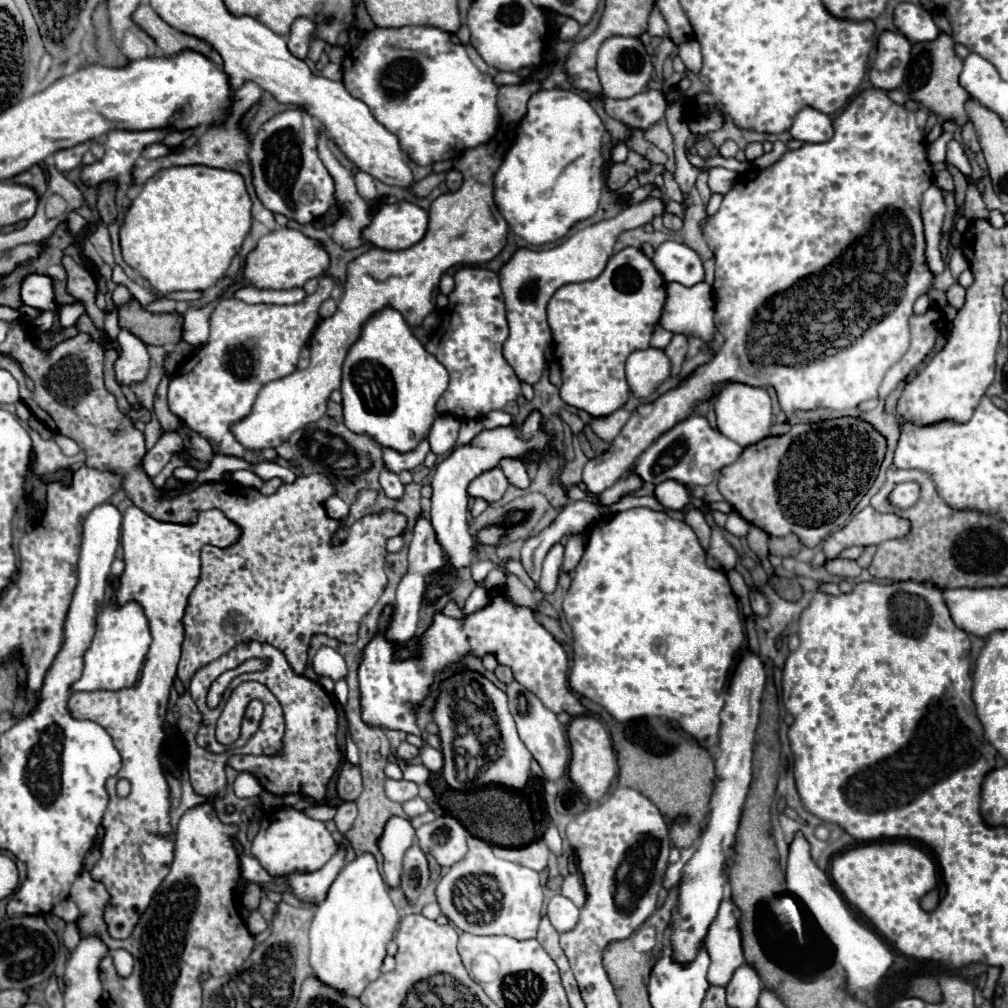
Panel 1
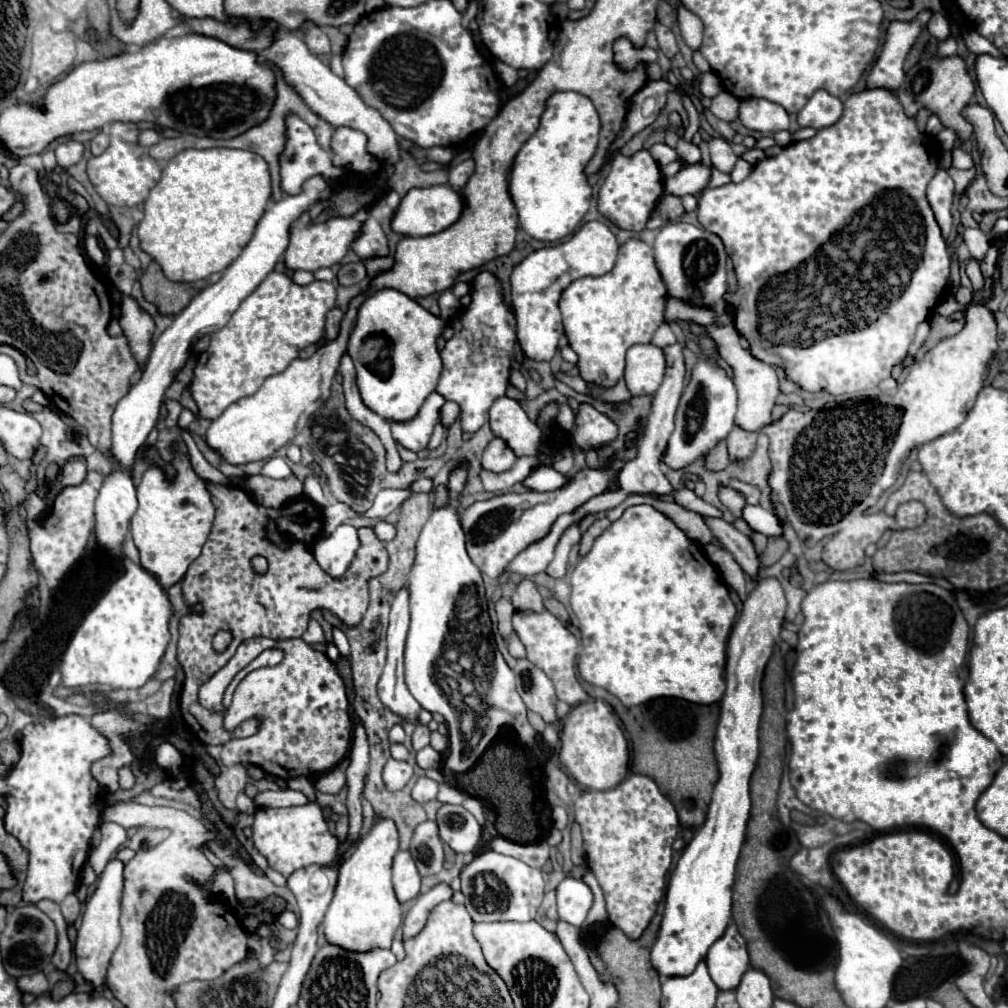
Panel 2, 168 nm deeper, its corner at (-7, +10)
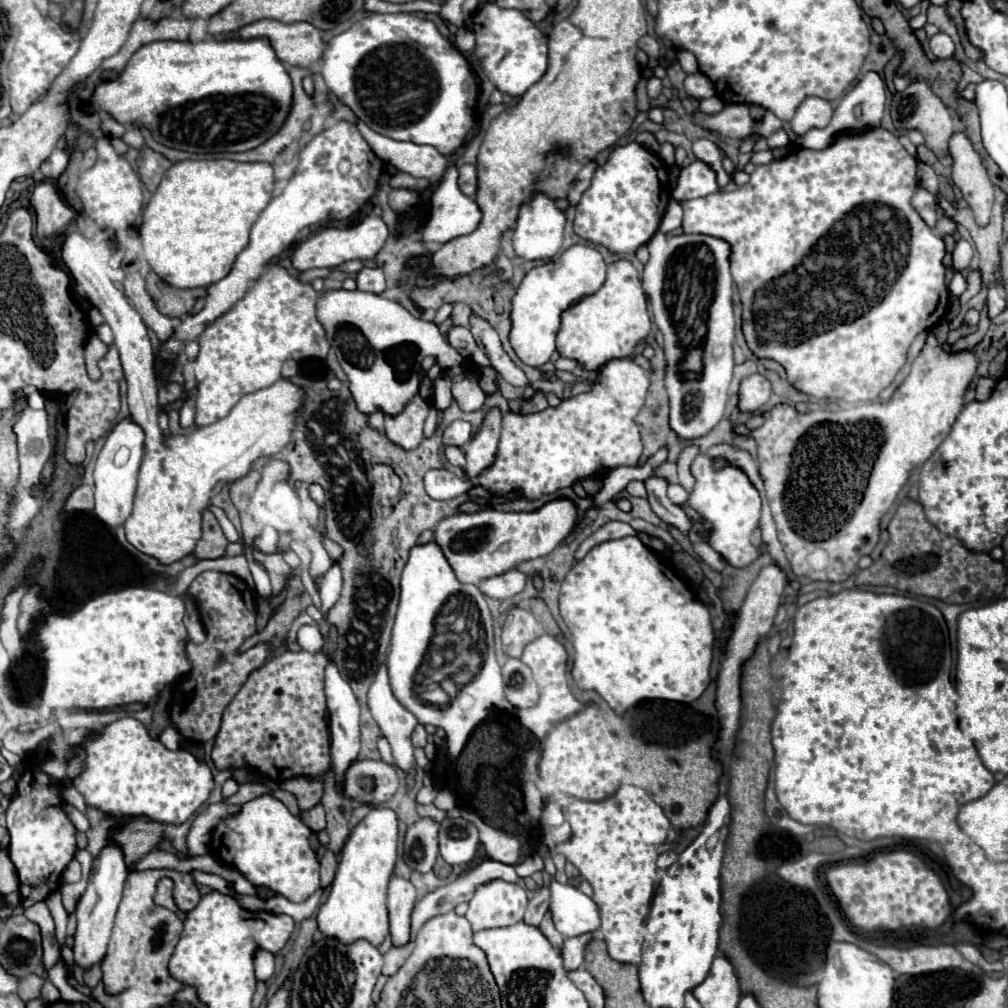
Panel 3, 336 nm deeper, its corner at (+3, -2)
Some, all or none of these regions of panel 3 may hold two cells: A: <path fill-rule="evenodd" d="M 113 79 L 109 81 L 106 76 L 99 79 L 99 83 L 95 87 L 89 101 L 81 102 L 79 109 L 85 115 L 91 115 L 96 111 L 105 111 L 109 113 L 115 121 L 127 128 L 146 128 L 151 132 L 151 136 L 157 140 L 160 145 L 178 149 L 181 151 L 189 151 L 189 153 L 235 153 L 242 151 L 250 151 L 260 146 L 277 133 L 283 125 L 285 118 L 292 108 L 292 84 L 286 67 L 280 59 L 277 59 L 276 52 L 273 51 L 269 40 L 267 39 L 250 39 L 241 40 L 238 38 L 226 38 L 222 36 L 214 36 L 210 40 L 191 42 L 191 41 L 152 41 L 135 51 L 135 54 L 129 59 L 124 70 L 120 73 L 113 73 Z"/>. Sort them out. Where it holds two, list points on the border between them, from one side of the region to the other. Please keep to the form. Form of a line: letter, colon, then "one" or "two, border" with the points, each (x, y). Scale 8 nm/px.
A: one

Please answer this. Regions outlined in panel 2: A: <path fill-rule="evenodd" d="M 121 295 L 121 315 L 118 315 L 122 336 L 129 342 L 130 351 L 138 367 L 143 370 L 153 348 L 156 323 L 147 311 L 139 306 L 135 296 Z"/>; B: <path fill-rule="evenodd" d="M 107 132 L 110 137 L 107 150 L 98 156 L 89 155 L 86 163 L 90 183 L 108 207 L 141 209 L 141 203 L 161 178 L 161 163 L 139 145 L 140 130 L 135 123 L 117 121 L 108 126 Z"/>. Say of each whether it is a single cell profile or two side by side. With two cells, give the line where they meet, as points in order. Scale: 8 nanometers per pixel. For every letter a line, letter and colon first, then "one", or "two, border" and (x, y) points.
A: one
B: one

